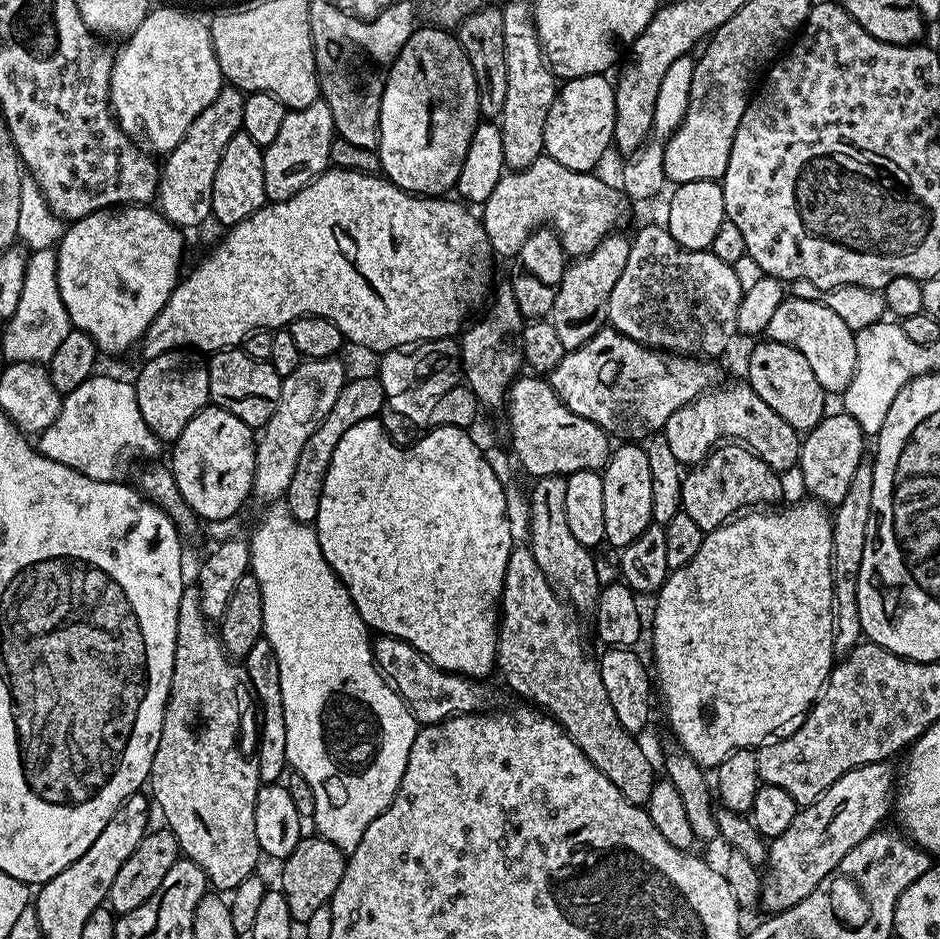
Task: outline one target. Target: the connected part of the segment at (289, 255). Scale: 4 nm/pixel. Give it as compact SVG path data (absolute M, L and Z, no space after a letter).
M335 166L329 167L328 171L324 172L318 178L314 178L314 182L310 182L305 188L298 190L298 194L294 194L289 200L274 200L265 203L264 207L259 208L259 210L257 210L254 214L250 214L250 218L246 218L242 222L231 225L231 227L225 231L228 233L221 238L220 245L218 245L217 248L214 249L213 252L210 253L209 256L206 257L205 260L202 261L188 277L185 275L183 279L179 281L176 288L170 294L169 300L164 306L162 306L161 312L154 317L153 321L150 322L149 328L145 330L144 337L138 344L138 351L140 350L141 354L144 355L143 359L145 361L153 360L159 356L164 356L168 352L175 352L177 350L196 350L192 348L201 348L201 350L204 351L204 354L211 354L213 352L219 352L222 348L234 348L243 345L244 339L248 337L249 332L280 330L303 316L321 316L330 322L334 322L334 326L338 326L338 330L342 330L344 339L349 345L357 344L360 348L369 348L370 351L376 352L375 354L383 354L393 350L400 350L405 346L423 344L426 340L447 340L455 337L457 333L465 327L466 321L469 319L468 311L471 310L472 304L478 303L484 295L486 295L485 297L489 295L488 283L492 280L492 260L494 261L494 253L490 246L490 242L488 241L488 235L486 234L483 223L481 223L477 217L475 220L475 218L467 212L469 209L465 207L463 203L457 202L455 199L452 199L453 201L448 199L452 198L433 198L431 196L417 196L411 192L403 192L397 184L393 184L391 180L380 174L373 174L371 172L351 172L345 168L338 168Z

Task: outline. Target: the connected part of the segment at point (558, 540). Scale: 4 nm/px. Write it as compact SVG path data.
M541 476L539 479L535 481L536 484L532 488L532 493L528 496L528 540L527 543L530 545L532 549L532 553L534 554L534 562L538 562L538 570L542 570L542 574L546 574L546 578L549 580L550 583L552 583L553 588L556 589L557 593L581 617L588 616L591 617L593 613L596 611L596 603L598 602L598 598L600 597L600 590L602 585L598 582L597 573L594 571L594 555L589 549L586 549L582 546L582 542L578 542L578 538L574 538L574 534L570 534L570 526L566 522L566 479L562 476Z

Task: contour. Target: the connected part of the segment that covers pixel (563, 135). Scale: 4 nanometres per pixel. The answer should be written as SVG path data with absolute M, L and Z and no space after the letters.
M607 75L583 76L573 80L563 81L559 85L554 102L546 114L546 128L544 130L544 151L554 162L562 162L575 172L592 172L595 164L604 156L607 148L613 147L612 131L616 117L616 89Z

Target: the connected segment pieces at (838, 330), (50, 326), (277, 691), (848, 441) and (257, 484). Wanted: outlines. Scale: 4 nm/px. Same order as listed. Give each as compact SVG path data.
M797 296L786 298L778 306L778 311L770 318L767 339L782 342L802 354L814 370L814 378L824 387L825 393L842 394L850 386L856 369L856 333L834 310L826 310L813 300L803 300Z
M56 248L38 250L28 256L22 298L18 298L18 306L3 329L5 361L13 364L44 364L54 354L54 350L58 350L62 338L66 338L70 331L66 306L63 305L62 295L59 293L56 258Z
M261 638L254 643L250 652L242 660L242 672L246 684L256 691L256 700L260 703L260 741L256 744L254 763L261 781L264 784L277 783L285 775L289 767L286 758L286 714L282 706L282 682L278 670L278 654L274 654L274 646Z
M837 410L833 416L825 414L800 442L798 473L804 479L804 488L808 491L805 493L825 506L840 504L846 498L846 490L850 490L850 482L854 482L854 470L865 461L864 443L864 432L848 412Z
M327 356L321 360L301 359L298 370L281 379L280 401L256 442L256 465L252 483L255 499L276 502L283 497L284 491L290 486L290 478L294 478L294 466L298 466L298 454L302 454L306 438L310 438L310 434L318 430L326 414L330 414L345 383L344 364L336 356Z

